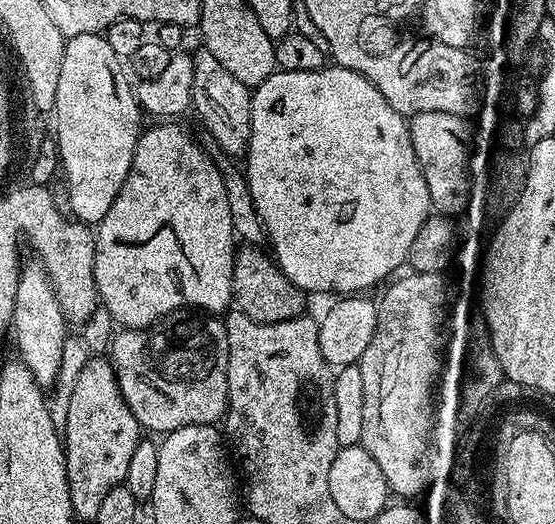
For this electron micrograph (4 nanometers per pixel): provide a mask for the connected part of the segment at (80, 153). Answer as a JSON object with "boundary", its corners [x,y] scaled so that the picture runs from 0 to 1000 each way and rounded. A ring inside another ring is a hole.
{"boundary":[[[187,63],[180,65],[144,65],[142,69],[135,69],[133,73],[123,74],[117,82],[117,97],[114,99],[114,130],[106,130],[106,176],[103,177],[103,208],[99,212],[99,227],[103,225],[103,250],[99,250],[99,261],[103,267],[103,292],[106,296],[106,317],[114,326],[114,340],[117,332],[117,363],[124,368],[124,393],[121,391],[121,401],[130,414],[137,416],[139,422],[150,424],[155,427],[173,427],[186,420],[186,412],[193,412],[193,405],[200,397],[200,389],[207,389],[207,382],[214,374],[214,359],[222,359],[222,344],[229,344],[229,336],[232,334],[232,323],[236,321],[236,305],[240,303],[240,292],[243,290],[243,282],[247,281],[247,267],[254,260],[254,252],[258,246],[258,237],[250,233],[250,221],[256,223],[258,212],[252,202],[247,198],[247,181],[241,177],[238,170],[232,172],[225,164],[216,164],[211,158],[211,126],[214,126],[214,113],[207,107],[207,99],[200,99],[200,84],[193,84],[193,76],[189,74]]]}

